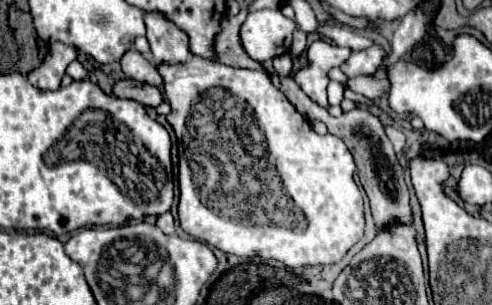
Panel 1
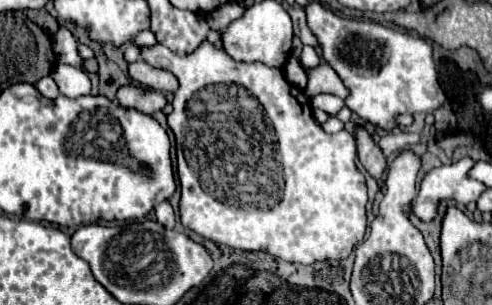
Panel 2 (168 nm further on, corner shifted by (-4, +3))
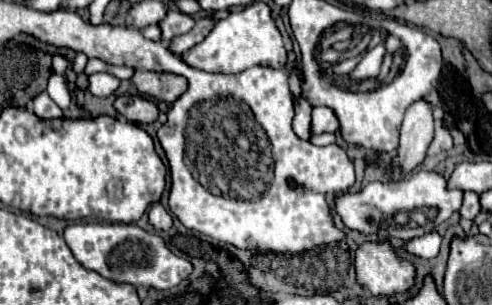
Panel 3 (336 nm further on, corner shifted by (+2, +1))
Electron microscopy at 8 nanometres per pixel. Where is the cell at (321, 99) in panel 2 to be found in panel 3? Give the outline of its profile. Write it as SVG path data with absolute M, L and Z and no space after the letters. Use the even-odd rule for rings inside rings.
M313 107L313 117L311 117L311 135L321 135L321 133L337 133L339 123L329 111L329 107Z

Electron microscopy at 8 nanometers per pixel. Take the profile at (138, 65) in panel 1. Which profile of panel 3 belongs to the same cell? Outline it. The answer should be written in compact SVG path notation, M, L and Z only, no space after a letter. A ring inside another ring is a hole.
M135 71L131 83L139 93L167 103L177 101L187 87L185 77L173 73L155 73L155 71Z

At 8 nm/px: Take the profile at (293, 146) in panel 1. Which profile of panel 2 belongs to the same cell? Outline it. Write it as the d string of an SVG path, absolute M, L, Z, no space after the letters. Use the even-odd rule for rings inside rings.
M205 41L195 53L181 57L173 53L171 49L163 45L155 45L151 49L143 49L141 57L159 69L165 69L173 73L179 79L179 89L173 95L173 113L167 117L169 127L175 133L177 147L185 141L185 121L187 121L187 103L195 95L197 89L205 85L243 85L257 101L263 105L265 115L275 127L275 149L279 153L279 163L283 167L283 193L281 199L275 203L273 199L265 199L261 209L255 209L255 199L253 199L253 185L245 185L237 179L237 171L241 169L241 149L233 147L227 153L227 177L225 177L225 157L223 155L177 155L177 173L181 181L181 205L179 205L179 215L181 223L199 233L205 239L211 239L215 243L233 247L233 249L243 249L243 251L265 251L273 257L279 257L289 263L301 263L301 265L313 265L317 261L343 261L351 255L357 243L363 241L365 231L367 231L367 187L365 187L365 177L357 169L357 151L355 151L355 141L349 131L339 131L337 135L329 135L321 129L321 125L313 119L311 113L311 103L305 91L287 83L283 77L281 69L267 67L263 63L239 63L233 61L227 53L215 49L209 41Z

